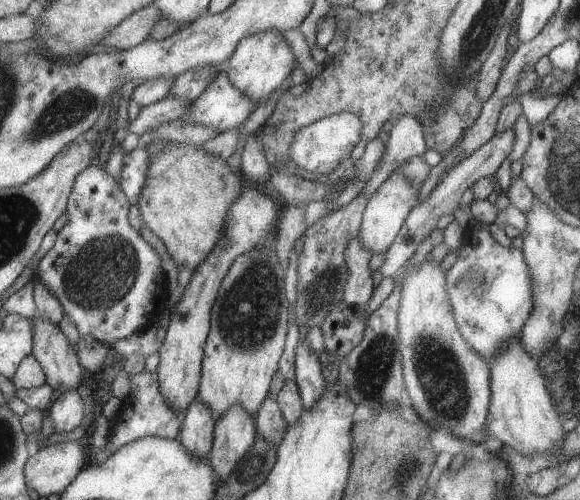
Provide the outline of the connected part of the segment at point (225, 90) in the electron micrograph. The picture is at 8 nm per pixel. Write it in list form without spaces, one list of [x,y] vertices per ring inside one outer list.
[[[223,71],[192,100],[191,106],[185,110],[185,116],[181,119],[189,124],[209,126],[220,133],[239,127],[256,106],[257,104],[251,102],[251,98],[231,86],[227,74]]]

